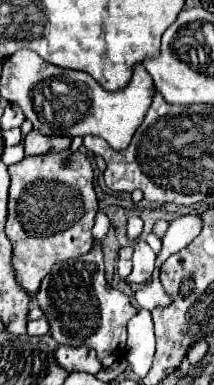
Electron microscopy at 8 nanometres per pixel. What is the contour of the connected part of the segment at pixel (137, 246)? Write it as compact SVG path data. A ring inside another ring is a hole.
M142 238L134 240L132 246L134 246L134 256L132 256L134 270L132 270L132 274L126 278L126 282L142 284L142 282L146 282L146 280L152 276L156 254L152 252L152 248L150 248L150 246L146 244L146 240L142 240Z

